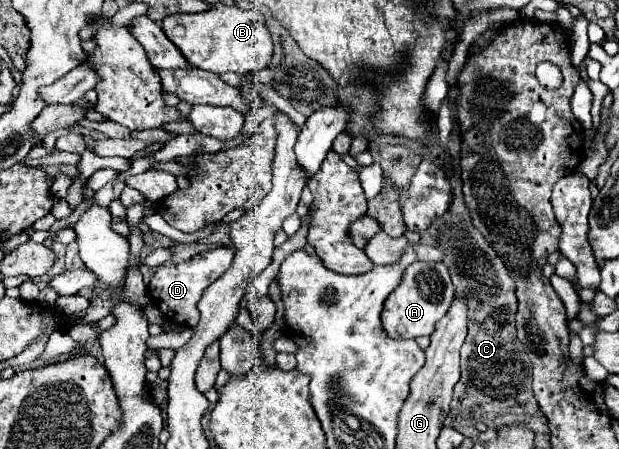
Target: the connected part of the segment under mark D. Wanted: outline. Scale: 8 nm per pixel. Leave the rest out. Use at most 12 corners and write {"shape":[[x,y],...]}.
{"shape":[[234,247],[158,267],[152,303],[196,327],[204,289],[232,265]]}

